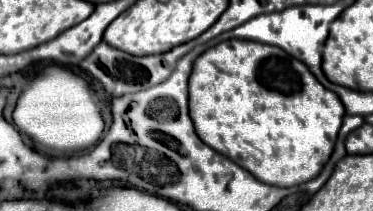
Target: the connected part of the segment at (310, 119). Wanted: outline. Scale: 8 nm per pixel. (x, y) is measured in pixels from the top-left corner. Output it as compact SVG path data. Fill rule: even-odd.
M227 40L205 50L189 76L189 116L197 136L263 184L291 188L319 176L333 152L345 108L285 50Z

